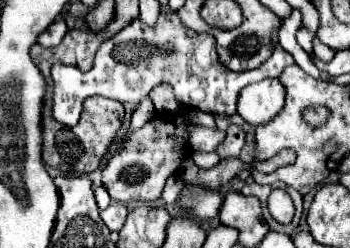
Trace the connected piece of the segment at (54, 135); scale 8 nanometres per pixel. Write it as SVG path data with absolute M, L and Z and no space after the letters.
M91 96L83 102L79 124L73 128L61 126L55 122L47 112L41 116L41 134L43 134L43 162L47 166L59 168L65 174L89 174L99 168L101 156L107 152L111 140L115 138L115 132L119 130L123 120L123 104L117 100L105 100L101 96Z

